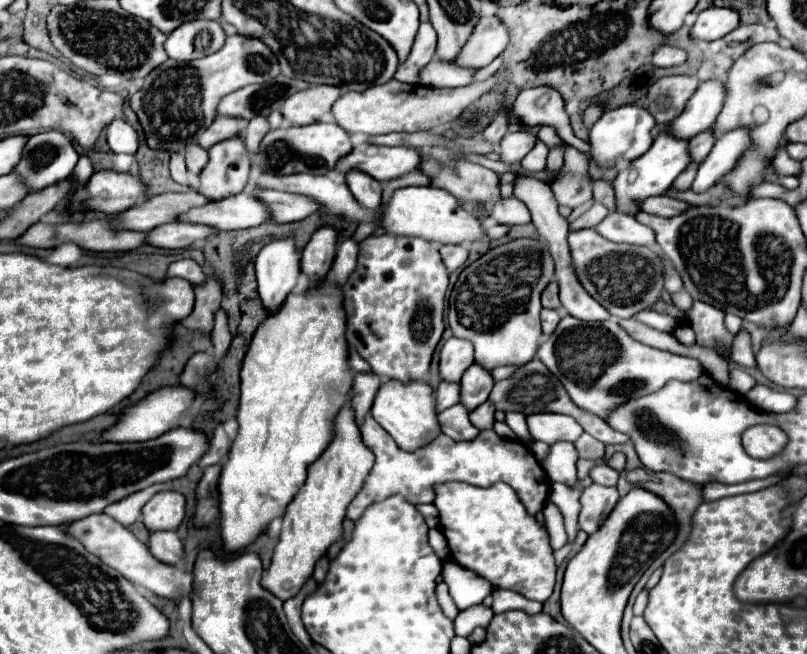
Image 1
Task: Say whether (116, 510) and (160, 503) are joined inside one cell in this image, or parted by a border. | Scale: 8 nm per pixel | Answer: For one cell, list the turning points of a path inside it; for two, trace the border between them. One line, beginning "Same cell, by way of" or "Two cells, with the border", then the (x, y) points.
Two cells, with the border (140, 520), (142, 508), (155, 494), (169, 491), (173, 488)

